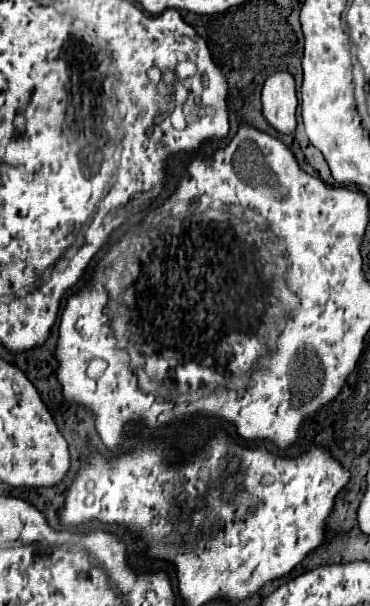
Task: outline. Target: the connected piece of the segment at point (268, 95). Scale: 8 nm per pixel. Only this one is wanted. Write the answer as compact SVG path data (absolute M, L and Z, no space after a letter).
M275 72L263 86L263 116L281 134L295 134L297 128L297 90L289 72Z

